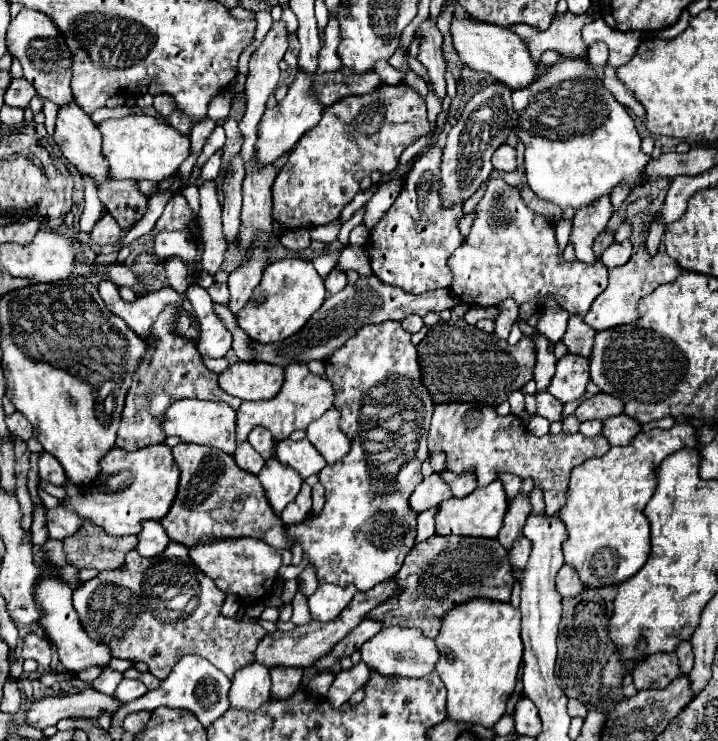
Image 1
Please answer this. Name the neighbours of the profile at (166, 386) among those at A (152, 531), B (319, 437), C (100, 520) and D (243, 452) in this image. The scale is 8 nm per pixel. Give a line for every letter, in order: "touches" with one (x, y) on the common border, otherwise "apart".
A: apart
B: apart
C: touches (139, 448)
D: apart

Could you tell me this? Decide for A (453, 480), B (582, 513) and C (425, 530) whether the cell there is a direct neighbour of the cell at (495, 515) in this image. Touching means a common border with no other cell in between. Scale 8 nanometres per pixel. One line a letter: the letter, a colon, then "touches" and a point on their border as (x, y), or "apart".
A: touches (466, 495)
B: apart
C: touches (434, 521)

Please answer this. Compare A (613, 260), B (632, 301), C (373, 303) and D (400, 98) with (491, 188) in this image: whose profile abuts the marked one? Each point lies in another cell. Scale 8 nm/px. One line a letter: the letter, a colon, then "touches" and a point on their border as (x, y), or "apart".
A: touches (603, 263)
B: touches (600, 293)
C: touches (454, 294)
D: apart

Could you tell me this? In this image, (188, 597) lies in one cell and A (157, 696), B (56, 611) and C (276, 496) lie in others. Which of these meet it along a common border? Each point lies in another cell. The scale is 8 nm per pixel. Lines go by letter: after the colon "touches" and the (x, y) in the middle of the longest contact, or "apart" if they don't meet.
A: touches (205, 659)
B: touches (86, 630)
C: apart

